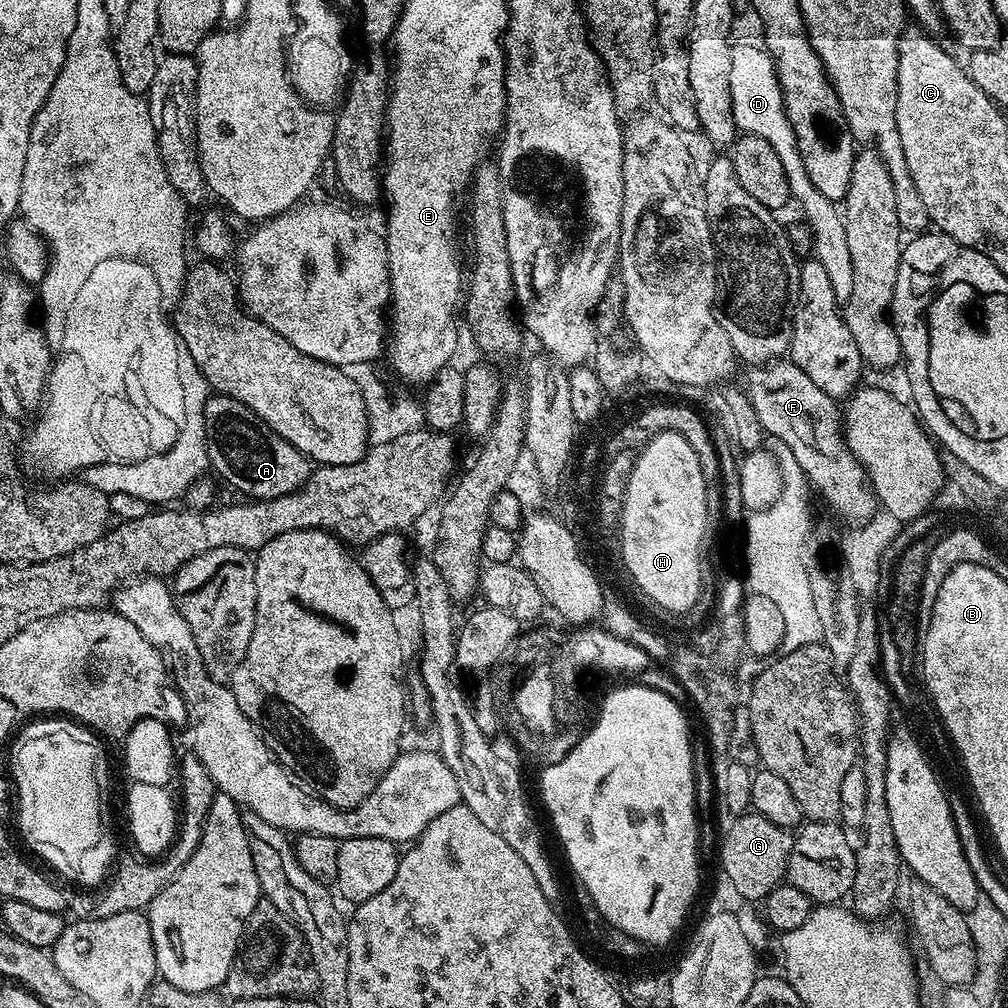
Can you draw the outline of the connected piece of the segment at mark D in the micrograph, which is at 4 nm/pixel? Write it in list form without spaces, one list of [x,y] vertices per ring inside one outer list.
[[[736,42],[731,45],[729,88],[733,120],[741,133],[770,142],[774,154],[778,154],[782,170],[786,174],[786,182],[792,191],[791,199],[800,203],[800,208],[808,219],[806,227],[812,234],[811,251],[814,258],[822,262],[837,301],[843,302],[850,298],[850,289],[854,286],[854,266],[850,263],[850,246],[846,246],[844,217],[837,201],[826,198],[826,194],[821,194],[818,186],[810,182],[810,174],[806,174],[806,166],[802,166],[802,156],[796,145],[794,130],[784,109],[784,92],[776,77],[772,57],[759,43],[756,44]]]

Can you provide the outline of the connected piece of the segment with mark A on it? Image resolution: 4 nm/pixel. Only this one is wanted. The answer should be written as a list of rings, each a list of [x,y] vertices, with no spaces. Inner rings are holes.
[[[212,394],[205,404],[205,430],[206,442],[208,443],[209,465],[229,484],[240,492],[245,492],[245,497],[257,500],[269,500],[290,494],[302,487],[312,474],[313,465],[308,457],[302,455],[286,438],[282,438],[270,426],[266,426],[248,408],[242,406],[229,396]]]

